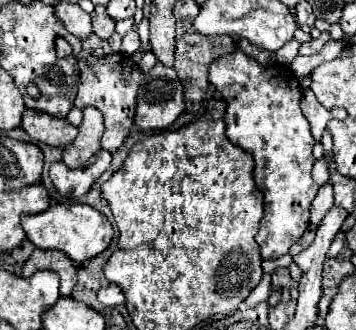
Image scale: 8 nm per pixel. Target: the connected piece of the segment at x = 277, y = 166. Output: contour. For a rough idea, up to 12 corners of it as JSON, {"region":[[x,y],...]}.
{"region":[[211,64],[229,142],[255,160],[263,260],[307,230],[315,140],[287,68]]}

